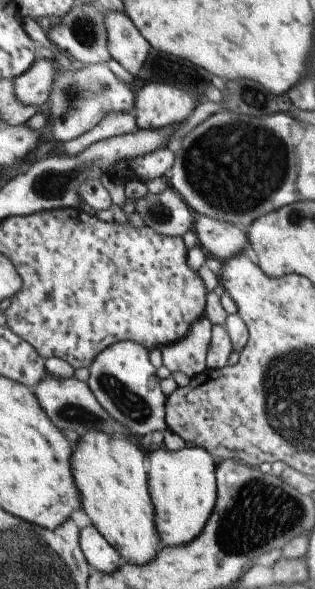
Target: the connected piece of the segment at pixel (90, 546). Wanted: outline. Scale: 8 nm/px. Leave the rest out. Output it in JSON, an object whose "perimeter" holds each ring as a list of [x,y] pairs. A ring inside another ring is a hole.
{"perimeter":[[[93,524],[81,528],[80,545],[93,570],[113,573],[127,562]]]}

